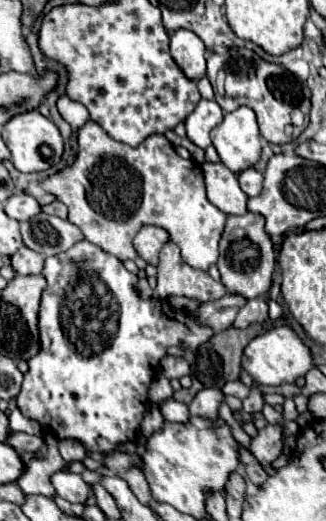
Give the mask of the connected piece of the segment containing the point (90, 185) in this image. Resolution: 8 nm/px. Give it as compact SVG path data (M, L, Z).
M88 121L78 131L80 153L74 165L64 167L60 173L42 181L42 187L56 195L68 207L68 219L80 227L86 241L100 247L102 251L118 257L120 261L134 259L132 239L142 225L156 225L168 231L170 241L180 247L182 259L196 269L208 271L210 265L218 261L218 241L224 231L226 213L222 213L216 205L212 205L206 197L204 175L196 161L182 159L172 143L164 135L150 135L138 147L130 147L126 143L114 141L98 123Z

